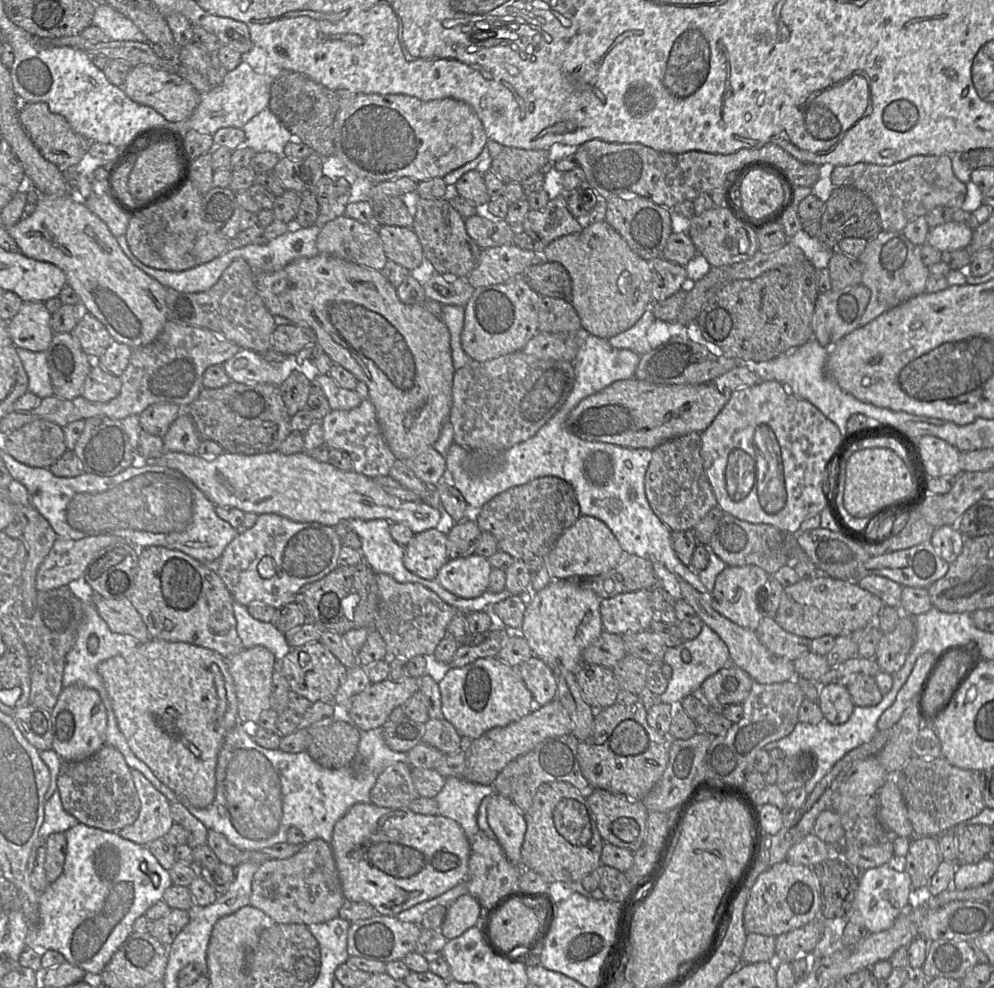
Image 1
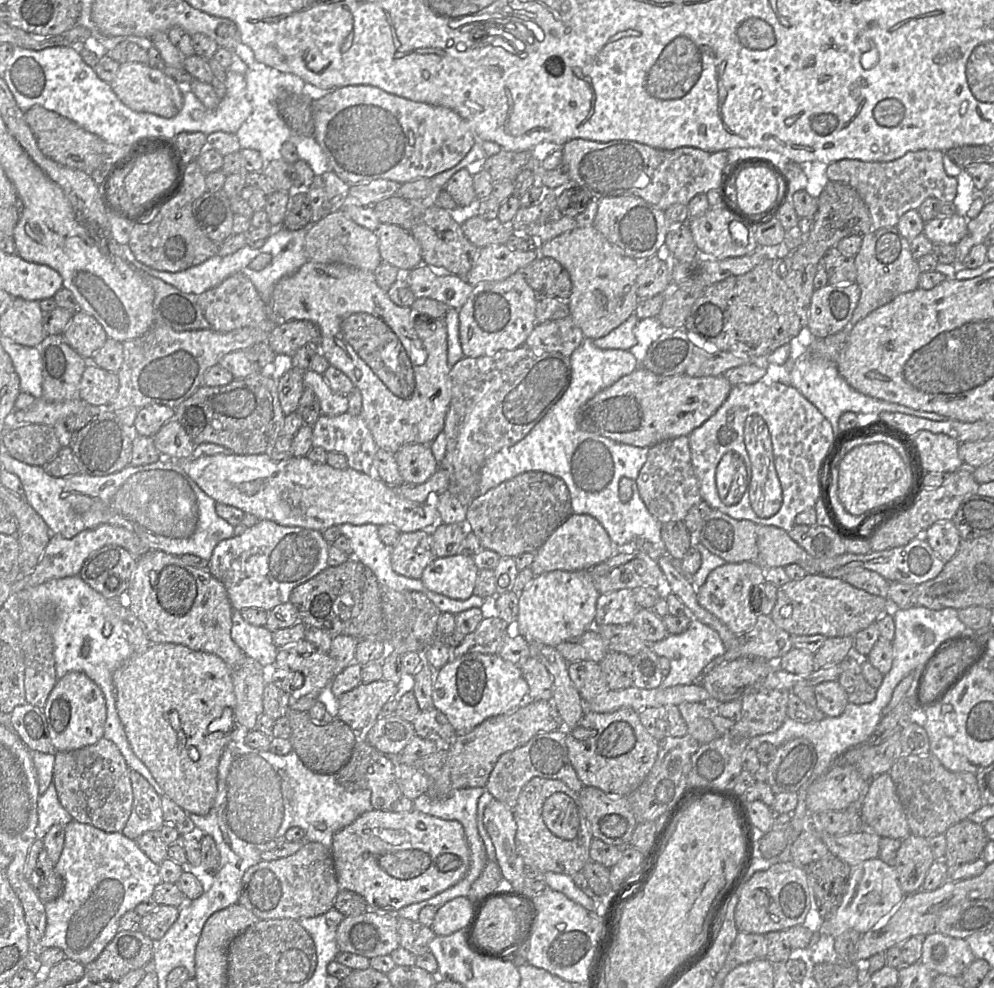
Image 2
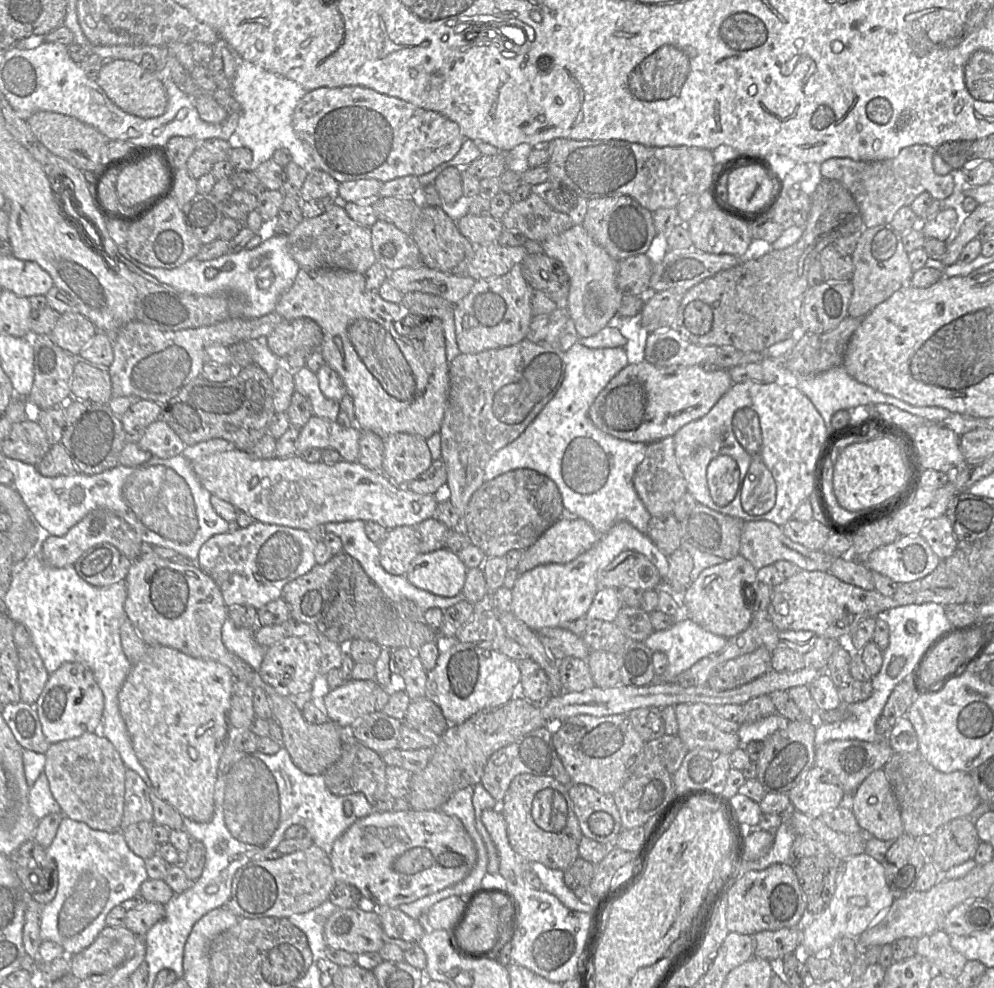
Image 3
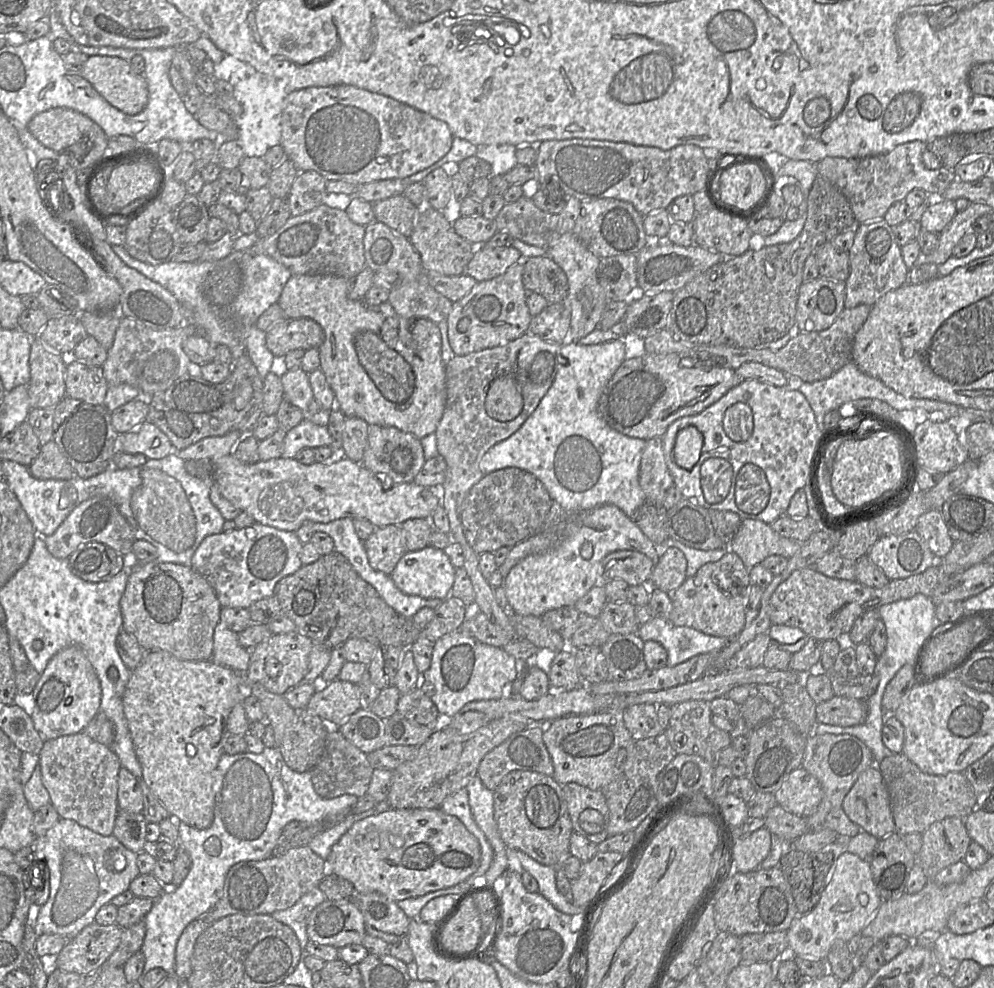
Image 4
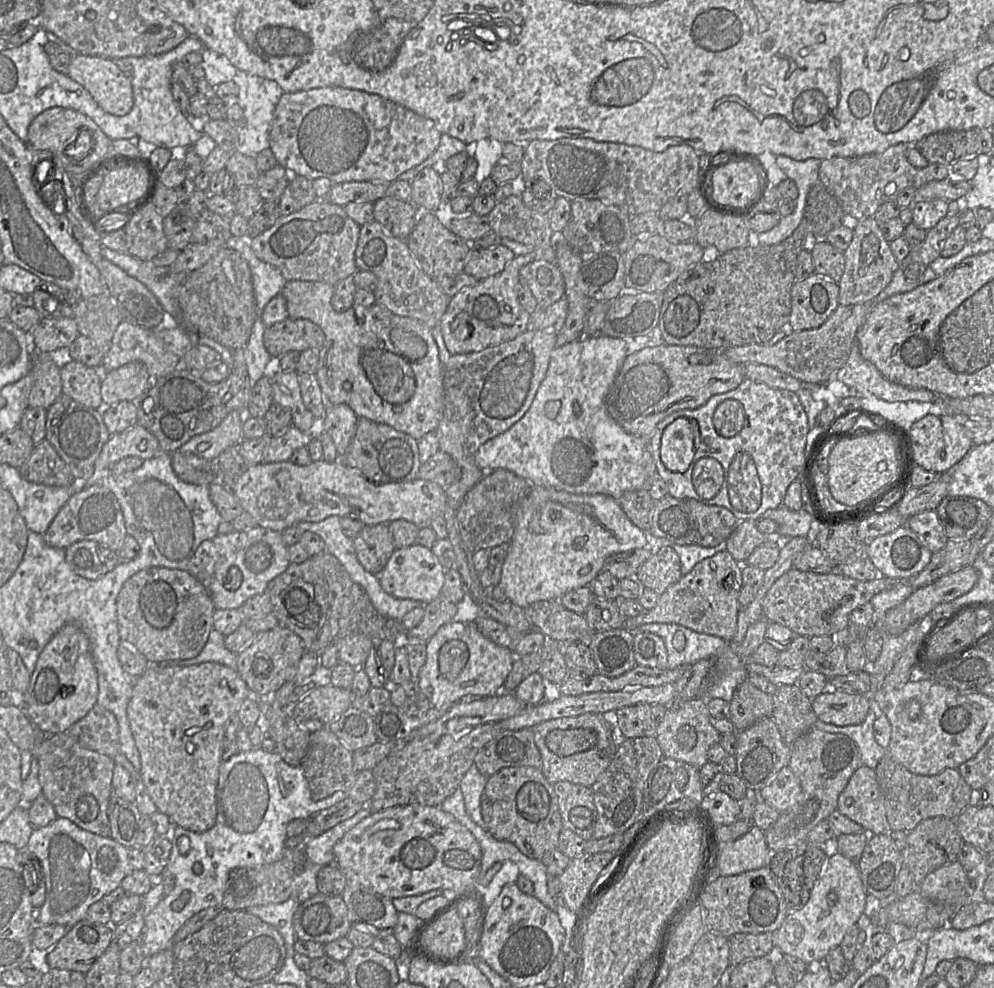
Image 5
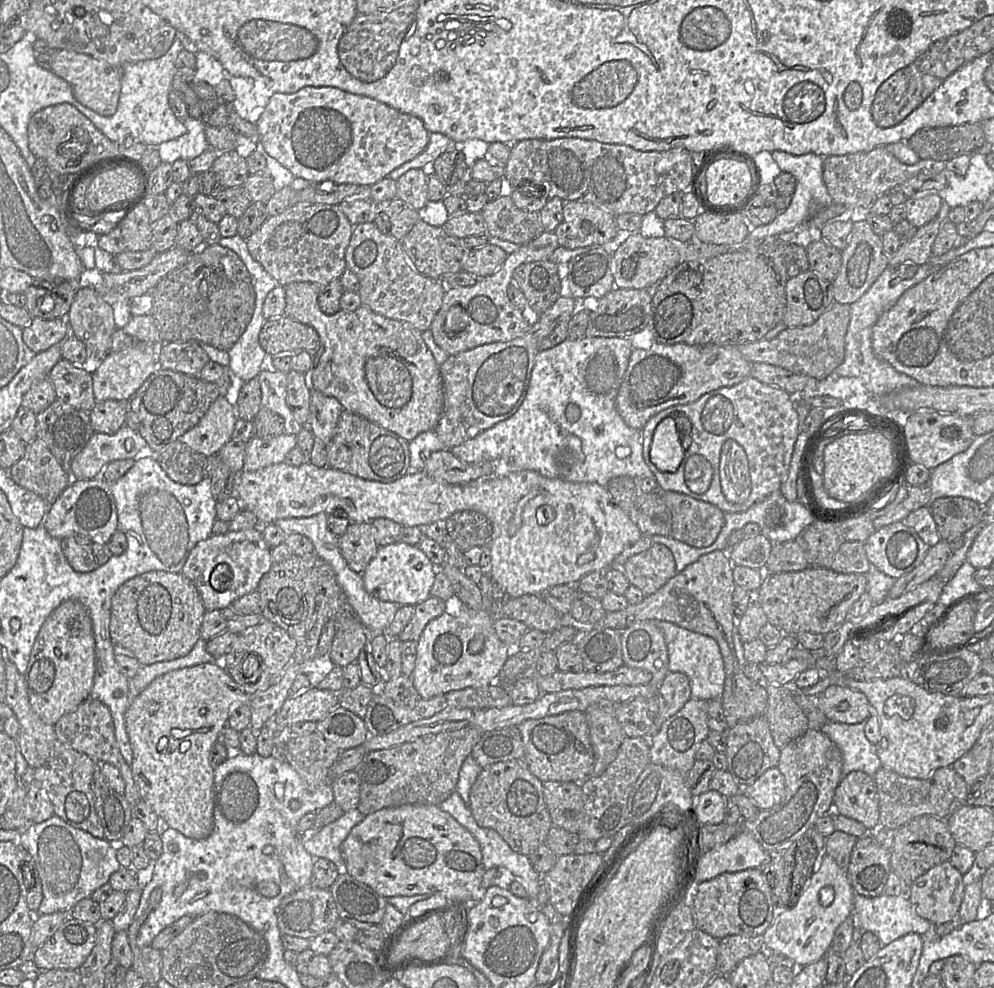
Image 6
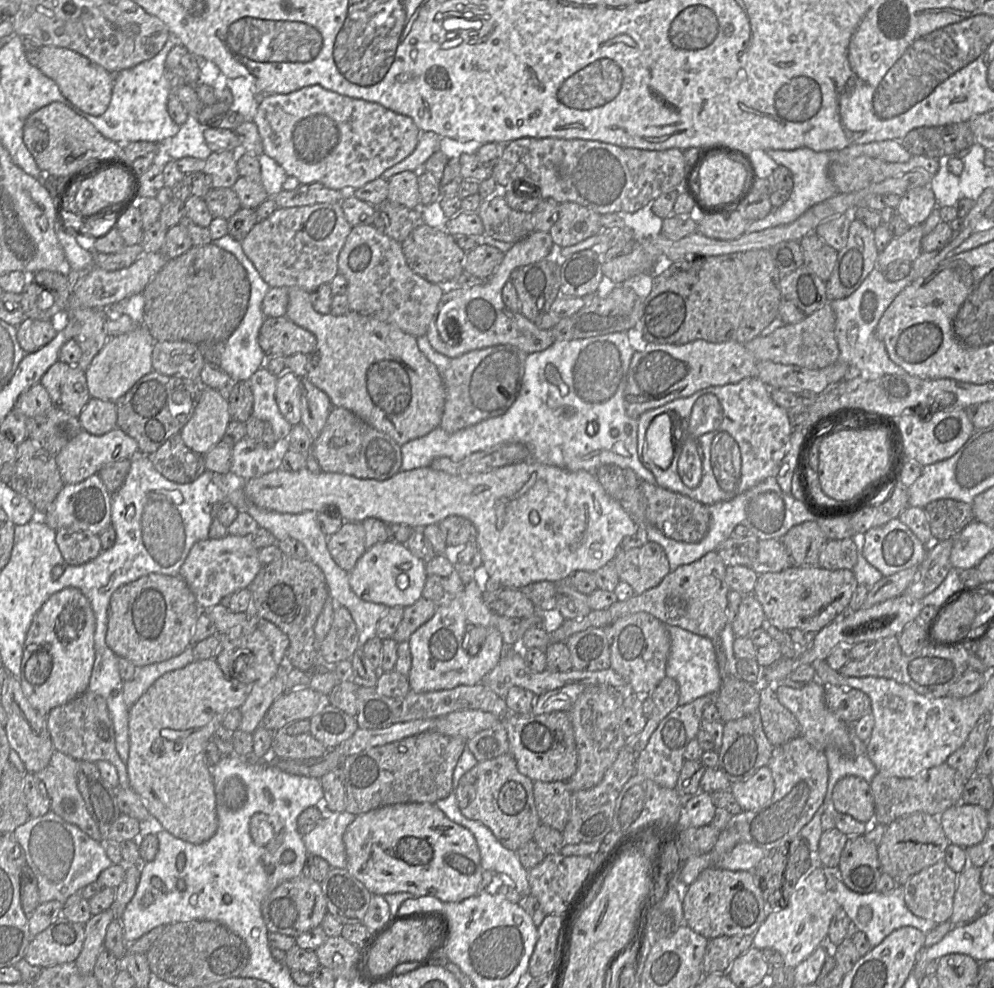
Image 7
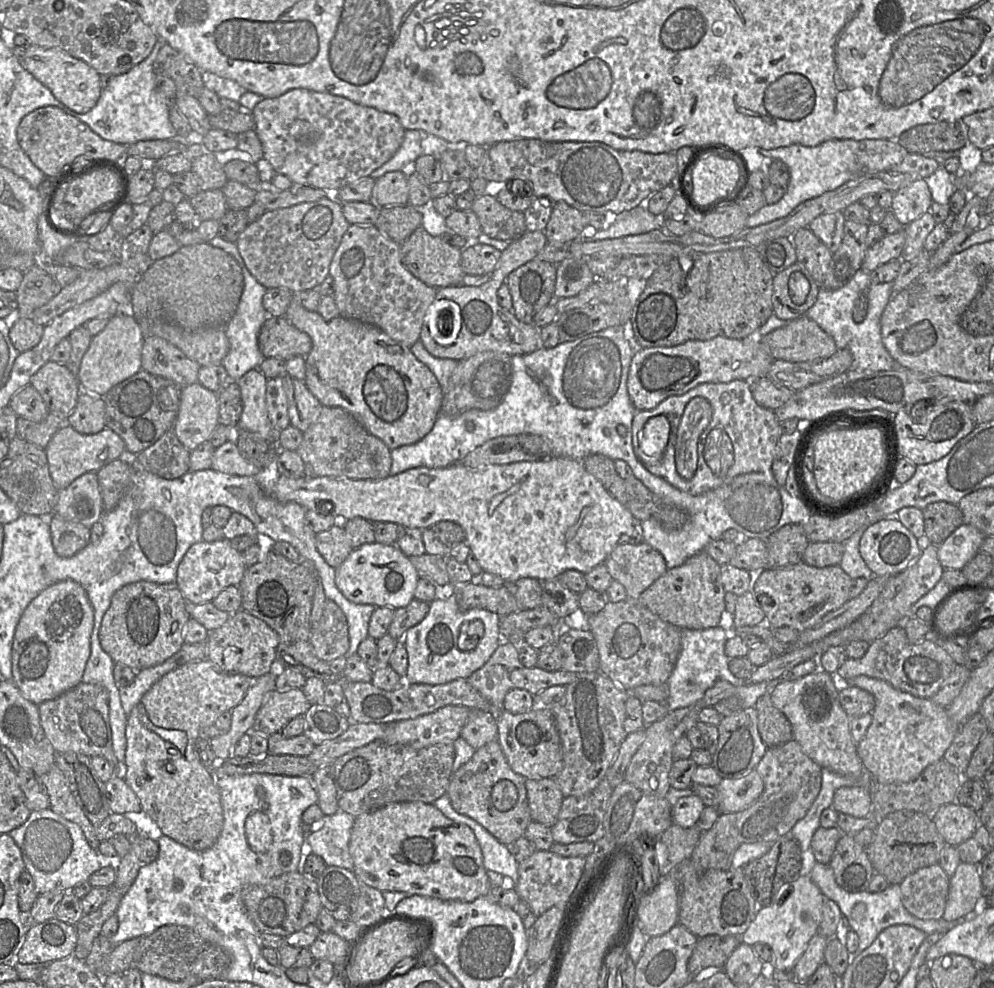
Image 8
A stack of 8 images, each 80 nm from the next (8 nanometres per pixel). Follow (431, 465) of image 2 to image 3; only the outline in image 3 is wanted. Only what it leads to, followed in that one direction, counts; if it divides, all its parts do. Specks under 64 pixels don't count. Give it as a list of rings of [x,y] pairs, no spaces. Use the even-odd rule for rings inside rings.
[[[395,433],[382,441],[382,473],[398,486],[416,479],[433,462],[426,440],[419,436]]]

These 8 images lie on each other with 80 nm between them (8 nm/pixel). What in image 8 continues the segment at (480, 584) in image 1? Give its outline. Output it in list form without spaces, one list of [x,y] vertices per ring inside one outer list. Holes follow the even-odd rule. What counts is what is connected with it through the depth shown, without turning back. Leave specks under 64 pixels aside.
[[[369,543],[354,548],[341,565],[335,568],[335,584],[351,602],[376,607],[401,608],[414,599],[418,573],[396,545]]]

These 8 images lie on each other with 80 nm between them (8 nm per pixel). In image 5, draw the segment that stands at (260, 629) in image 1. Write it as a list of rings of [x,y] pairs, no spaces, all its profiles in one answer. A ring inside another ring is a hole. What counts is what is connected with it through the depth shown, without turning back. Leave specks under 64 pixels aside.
[[[212,629],[205,646],[196,657],[187,660],[173,660],[160,663],[170,663],[166,665],[173,666],[189,666],[204,662],[214,662],[223,664],[236,671],[237,654],[225,647],[224,638],[224,635]]]

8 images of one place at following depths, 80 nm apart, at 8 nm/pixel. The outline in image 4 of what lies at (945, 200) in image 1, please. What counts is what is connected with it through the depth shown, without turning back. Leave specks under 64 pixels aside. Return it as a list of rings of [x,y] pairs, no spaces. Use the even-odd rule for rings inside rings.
[[[910,141],[886,154],[865,158],[825,157],[817,163],[819,176],[835,185],[848,199],[857,224],[882,220],[889,207],[903,201],[913,189],[922,189],[930,197],[939,197],[956,179],[953,169],[944,166],[928,169],[922,160],[926,143]]]

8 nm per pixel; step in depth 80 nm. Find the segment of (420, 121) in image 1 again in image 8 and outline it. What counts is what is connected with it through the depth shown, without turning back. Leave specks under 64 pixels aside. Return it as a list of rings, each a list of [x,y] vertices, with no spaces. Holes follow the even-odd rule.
[[[292,89],[275,98],[262,99],[252,110],[254,129],[262,143],[263,158],[294,186],[309,186],[335,193],[343,186],[368,177],[390,160],[400,147],[405,128],[399,119],[373,107],[342,97],[307,89]]]

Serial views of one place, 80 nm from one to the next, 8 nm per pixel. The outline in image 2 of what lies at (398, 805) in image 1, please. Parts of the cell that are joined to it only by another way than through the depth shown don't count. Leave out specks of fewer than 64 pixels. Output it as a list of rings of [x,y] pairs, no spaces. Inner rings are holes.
[[[357,734],[357,741],[349,761],[338,772],[332,775],[334,775],[336,783],[348,792],[355,792],[363,789],[370,790],[371,805],[373,809],[389,811],[391,806],[399,798],[404,797],[397,783],[395,765],[396,762],[392,760],[390,757],[379,752],[377,749],[369,745],[365,740],[359,740],[359,736]]]

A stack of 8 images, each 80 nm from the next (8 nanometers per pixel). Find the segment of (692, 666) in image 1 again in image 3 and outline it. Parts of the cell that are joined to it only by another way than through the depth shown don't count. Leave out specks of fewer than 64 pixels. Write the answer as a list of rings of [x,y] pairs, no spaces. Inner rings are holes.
[[[682,618],[666,630],[654,631],[645,641],[645,645],[654,651],[660,651],[666,654],[668,658],[668,667],[664,674],[657,676],[654,682],[675,683],[675,678],[685,670],[689,669],[700,659],[721,650],[726,644],[726,638],[713,634],[691,619]]]

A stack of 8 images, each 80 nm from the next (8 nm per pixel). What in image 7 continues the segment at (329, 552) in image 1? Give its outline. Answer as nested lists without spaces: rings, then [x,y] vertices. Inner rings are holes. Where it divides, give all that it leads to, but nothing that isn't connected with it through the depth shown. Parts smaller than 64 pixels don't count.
[[[226,534],[218,539],[199,540],[191,547],[179,576],[194,594],[200,608],[206,609],[219,604],[225,596],[248,587],[262,566],[258,554],[259,549],[249,536]]]

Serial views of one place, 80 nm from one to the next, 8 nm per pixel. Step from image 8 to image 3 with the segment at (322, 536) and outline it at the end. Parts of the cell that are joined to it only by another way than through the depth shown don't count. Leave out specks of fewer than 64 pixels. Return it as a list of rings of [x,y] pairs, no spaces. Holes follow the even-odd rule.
[[[410,526],[390,529],[386,539],[377,545],[380,564],[391,575],[405,576],[411,562],[421,554],[421,536]]]

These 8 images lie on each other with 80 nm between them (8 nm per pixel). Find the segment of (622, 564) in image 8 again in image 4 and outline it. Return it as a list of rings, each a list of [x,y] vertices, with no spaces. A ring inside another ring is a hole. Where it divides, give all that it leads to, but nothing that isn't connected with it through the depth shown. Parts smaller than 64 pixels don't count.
[[[667,548],[655,562],[648,585],[672,594],[686,580],[687,560],[681,550]]]

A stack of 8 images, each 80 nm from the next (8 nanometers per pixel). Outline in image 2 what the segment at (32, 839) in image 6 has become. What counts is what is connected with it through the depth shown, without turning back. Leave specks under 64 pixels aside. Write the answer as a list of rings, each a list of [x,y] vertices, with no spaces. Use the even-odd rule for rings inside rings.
[[[74,819],[64,826],[64,846],[55,871],[63,880],[63,890],[58,898],[45,903],[46,927],[38,948],[57,947],[65,956],[82,965],[94,961],[120,931],[123,914],[151,899],[154,888],[162,882],[159,865],[138,847],[136,842],[120,832],[105,832],[90,824]]]

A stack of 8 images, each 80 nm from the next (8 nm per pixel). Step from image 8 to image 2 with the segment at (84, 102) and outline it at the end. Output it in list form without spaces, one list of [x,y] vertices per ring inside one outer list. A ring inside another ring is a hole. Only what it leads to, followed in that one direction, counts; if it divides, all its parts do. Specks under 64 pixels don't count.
[[[138,62],[121,63],[115,78],[109,84],[117,97],[127,107],[137,112],[171,118],[177,115],[183,107],[184,88],[166,75],[160,67]]]

